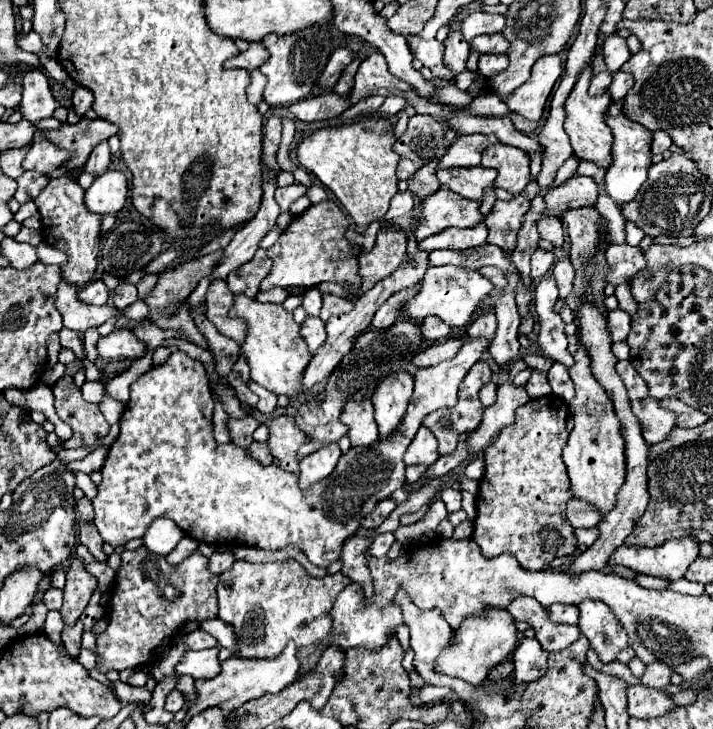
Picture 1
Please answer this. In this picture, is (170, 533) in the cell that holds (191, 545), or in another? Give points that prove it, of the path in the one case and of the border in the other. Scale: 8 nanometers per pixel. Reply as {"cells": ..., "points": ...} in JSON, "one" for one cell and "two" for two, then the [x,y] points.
{"cells":"two","points":[[166,557],[176,548],[185,535]]}

